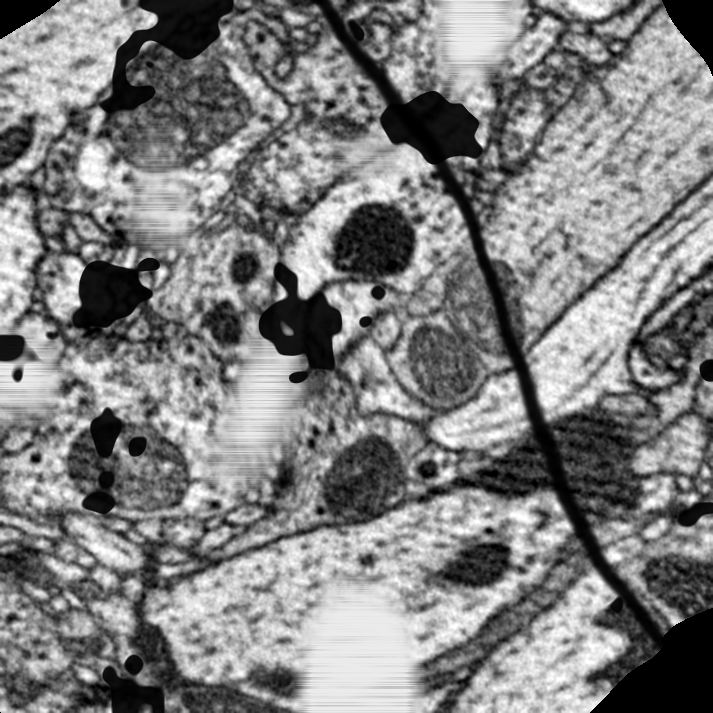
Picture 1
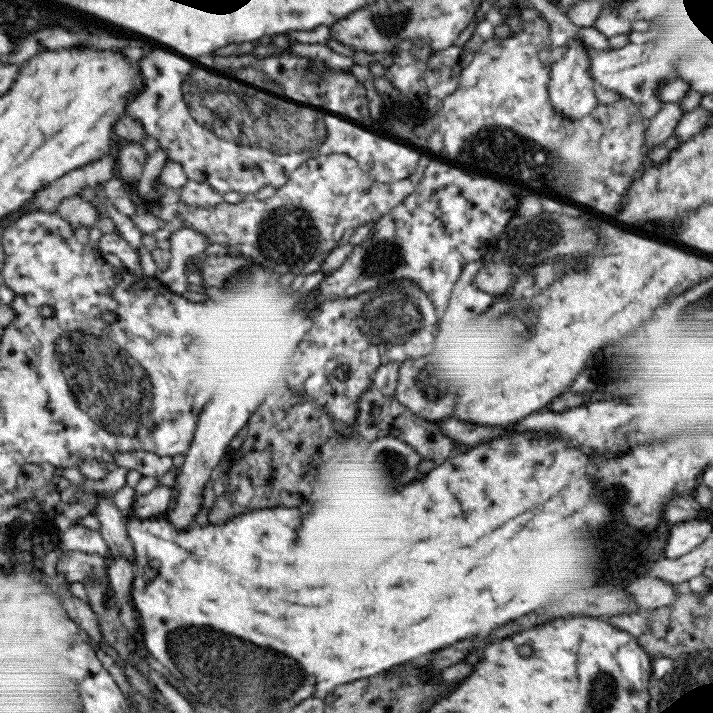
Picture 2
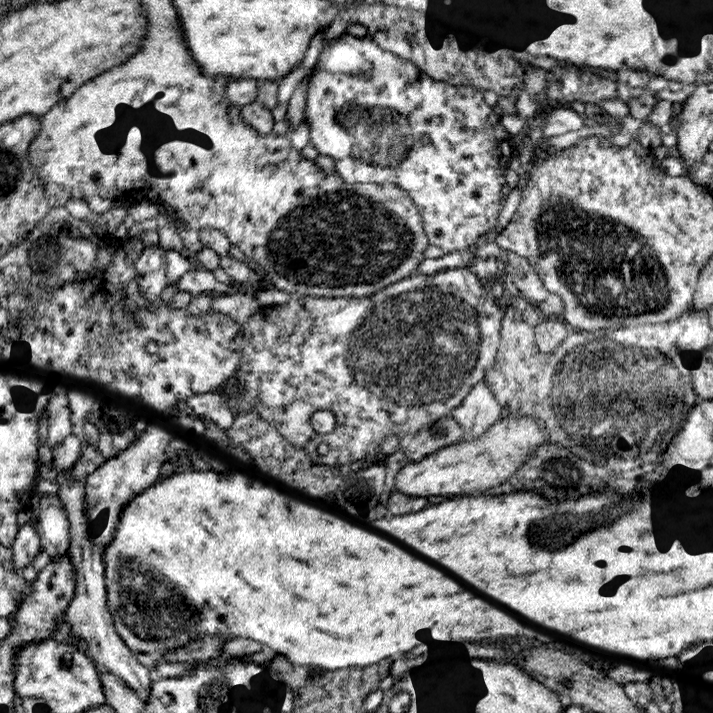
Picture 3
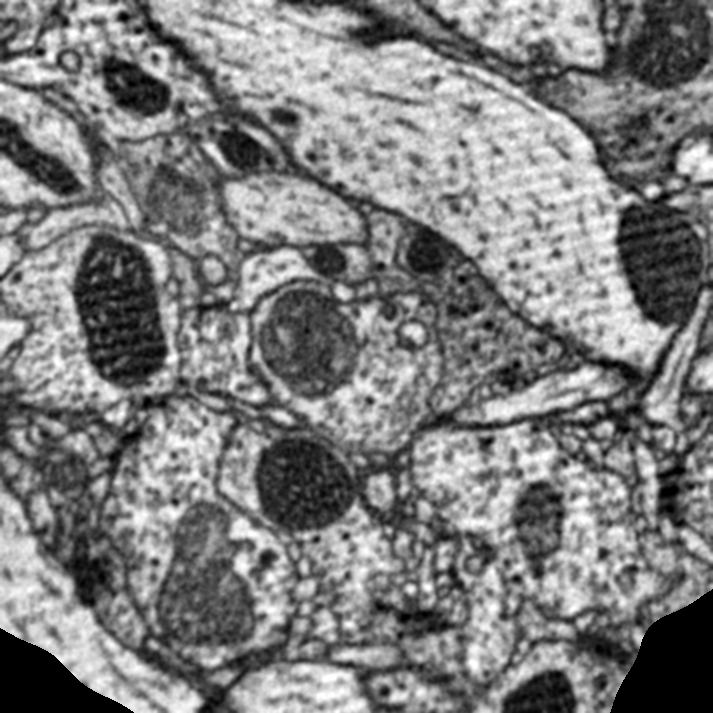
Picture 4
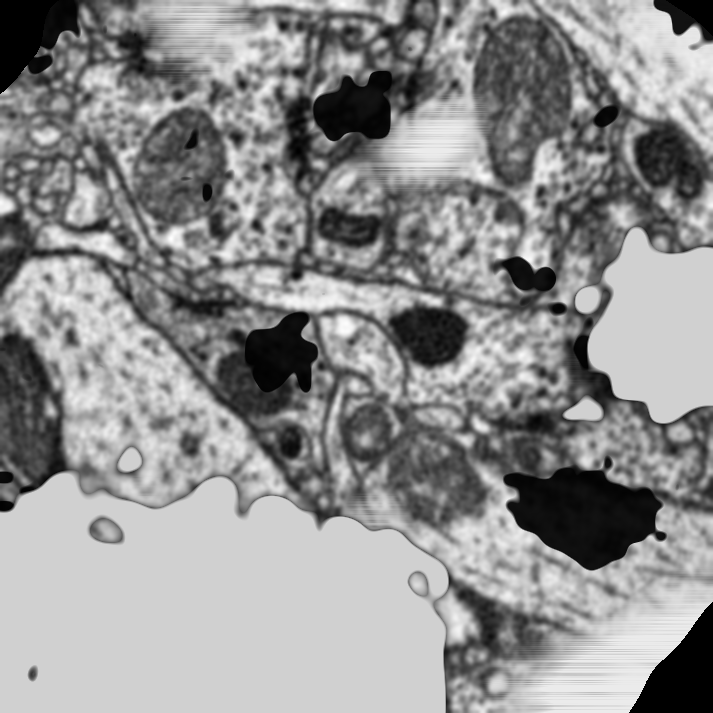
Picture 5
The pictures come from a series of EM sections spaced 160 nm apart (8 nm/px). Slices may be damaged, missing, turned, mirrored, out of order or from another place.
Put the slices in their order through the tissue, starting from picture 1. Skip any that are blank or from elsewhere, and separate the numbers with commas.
1, 5, 2, 4, 3

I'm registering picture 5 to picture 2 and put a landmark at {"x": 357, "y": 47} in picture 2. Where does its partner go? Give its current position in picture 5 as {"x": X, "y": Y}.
{"x": 630, "y": 163}

